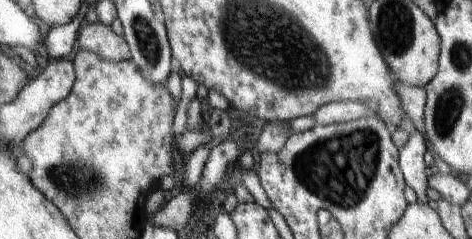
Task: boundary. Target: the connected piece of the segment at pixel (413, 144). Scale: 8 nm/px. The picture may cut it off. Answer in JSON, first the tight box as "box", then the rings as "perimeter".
{"box":[398,128,428,204],"perimeter":[[[416,128],[411,129],[407,143],[398,152],[398,162],[404,182],[415,190],[417,200],[422,204],[428,203],[428,178],[425,175],[424,156],[427,150],[426,138]]]}

